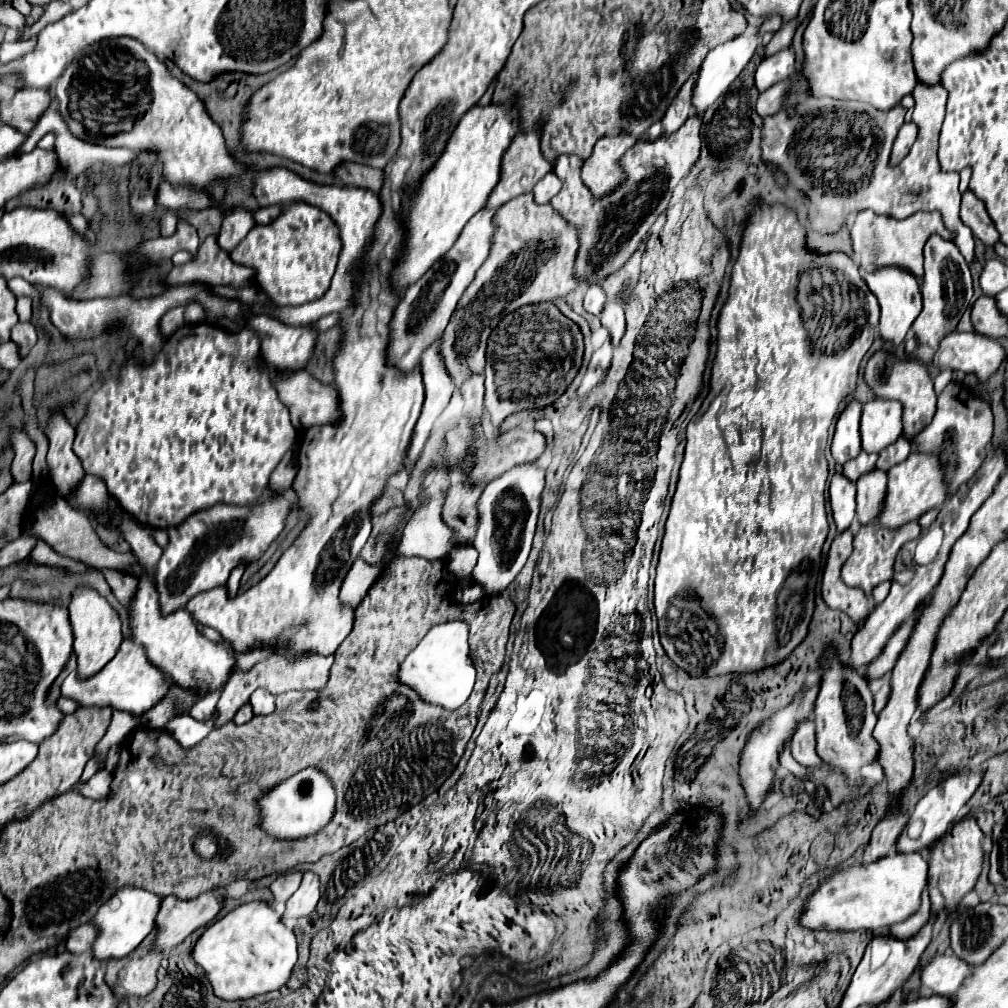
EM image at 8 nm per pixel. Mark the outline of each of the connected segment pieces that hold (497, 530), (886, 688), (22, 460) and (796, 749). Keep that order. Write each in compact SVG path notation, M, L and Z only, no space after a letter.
M536 462L516 464L484 486L478 498L478 530L472 540L472 546L480 554L478 564L472 572L472 580L484 584L488 596L504 592L526 564L532 548L544 486L546 470L540 470Z
M888 676L880 678L880 680L874 680L876 686L874 686L874 710L880 712L886 704L886 698L888 698L888 692L890 692L890 680Z
M14 432L12 444L16 450L16 456L12 462L12 476L16 482L26 482L32 478L32 462L34 462L36 446L24 432Z
M806 718L806 722L798 722L796 732L790 740L792 746L792 756L796 762L800 762L806 768L814 768L820 764L818 754L814 752L814 720Z

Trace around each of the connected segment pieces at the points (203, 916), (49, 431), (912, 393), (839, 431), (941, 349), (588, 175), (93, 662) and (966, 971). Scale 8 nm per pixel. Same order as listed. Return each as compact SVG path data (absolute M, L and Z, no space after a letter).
M220 886L218 890L210 890L210 894L202 894L202 898L194 898L194 902L182 902L180 898L166 896L156 916L156 924L160 928L158 948L164 952L172 950L194 930L212 922L222 908L224 890Z
M56 414L56 416L50 418L48 428L44 430L44 434L50 440L50 452L48 452L50 478L58 486L58 492L64 496L84 476L82 464L80 464L78 456L72 450L76 430L68 424L68 420L64 416Z
M878 350L868 358L864 368L864 382L872 388L876 398L898 400L904 408L904 434L912 440L934 416L936 412L936 392L932 388L932 378L928 374L928 366L918 358L900 358L894 350Z
M850 400L836 422L836 432L832 440L832 456L836 464L848 462L850 458L856 458L860 452L860 432L858 432L860 410L862 404L858 400Z
M952 330L946 334L934 354L932 364L946 370L974 372L982 382L994 374L1004 360L1004 350L998 340L976 332Z
M632 134L604 136L604 140L598 142L596 150L584 161L581 169L581 178L594 196L604 196L608 190L622 182L618 158L634 144L636 136Z
M76 586L68 608L74 630L74 652L78 656L78 676L88 678L96 674L118 652L122 644L122 622L110 602L90 586Z
M954 954L934 956L922 970L922 986L934 994L950 996L974 972L976 966L962 962Z

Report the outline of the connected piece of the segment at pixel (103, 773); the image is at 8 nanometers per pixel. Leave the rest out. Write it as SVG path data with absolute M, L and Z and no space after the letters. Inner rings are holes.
M100 770L88 782L78 782L74 786L74 790L80 792L82 796L88 796L88 798L102 798L102 796L108 794L110 780L112 780L110 772L108 770Z

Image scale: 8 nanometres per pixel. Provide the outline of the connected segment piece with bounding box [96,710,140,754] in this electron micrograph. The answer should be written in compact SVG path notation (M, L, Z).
M116 710L114 714L112 714L112 722L110 722L110 726L108 726L108 732L104 734L104 738L98 742L98 750L100 750L100 754L106 754L112 746L116 746L116 744L120 744L134 728L136 728L136 724L140 722L140 716L136 716L136 714L126 714L126 712L122 712L122 710Z

